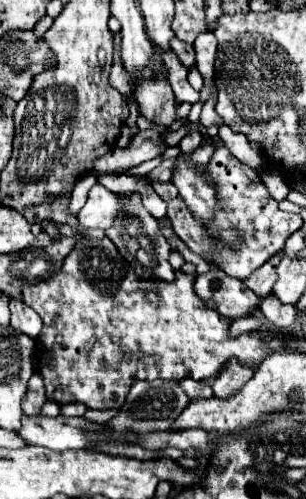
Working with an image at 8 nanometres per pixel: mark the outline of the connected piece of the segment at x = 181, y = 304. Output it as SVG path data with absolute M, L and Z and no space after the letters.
M110 238L78 240L66 256L62 268L38 284L22 288L22 300L32 306L44 326L40 338L36 338L36 372L46 386L46 398L56 404L82 402L94 410L120 408L132 382L138 380L204 380L222 370L230 358L238 358L244 366L258 368L270 354L284 348L284 334L270 338L264 332L246 332L238 338L228 338L228 320L216 310L208 308L194 292L194 276L176 270L176 282L140 282L132 266L124 262Z

